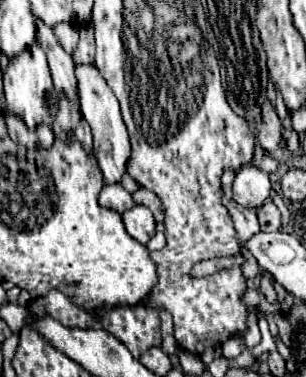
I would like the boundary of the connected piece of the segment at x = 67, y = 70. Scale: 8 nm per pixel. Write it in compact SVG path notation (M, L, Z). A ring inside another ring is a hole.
M35 19L35 25L37 25L37 41L41 43L41 47L47 55L47 63L51 69L55 89L69 93L69 97L77 99L77 91L75 91L77 79L73 73L73 65L75 65L73 57L69 53L65 53L65 49L57 41L51 27L47 27L41 19Z

